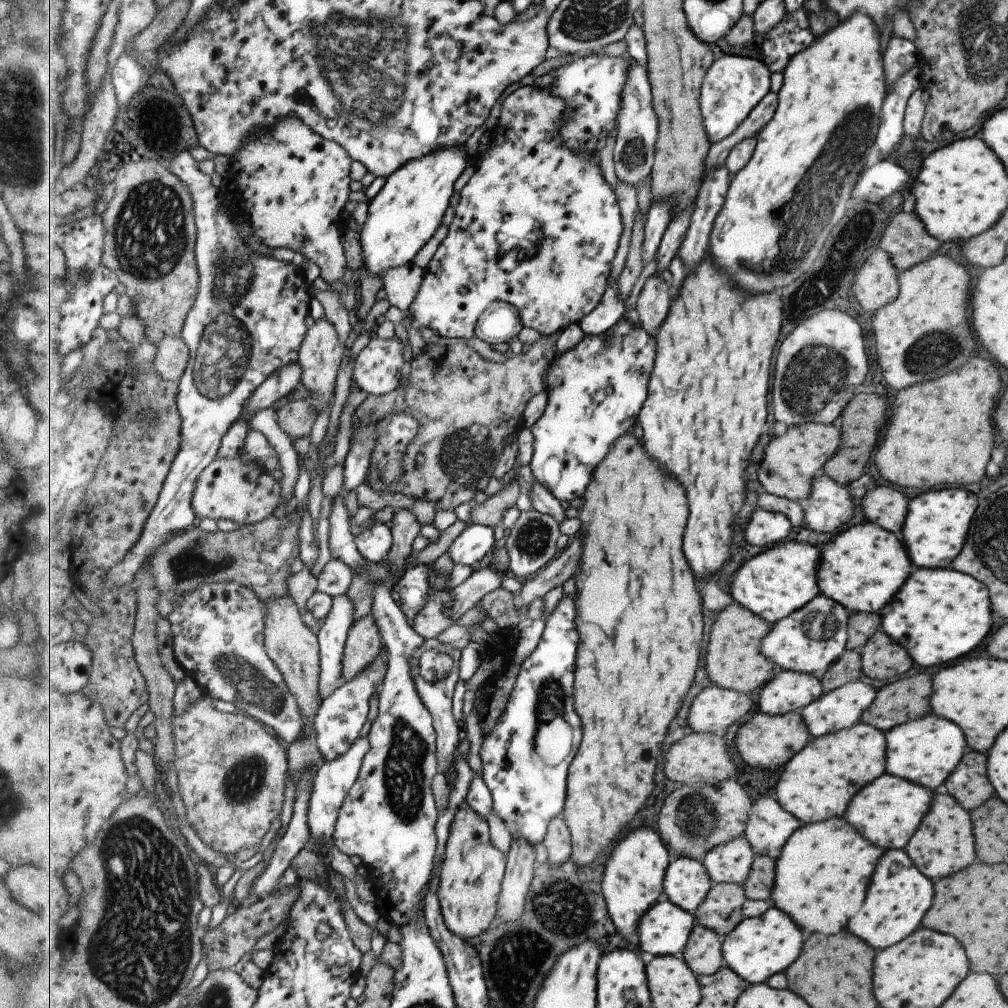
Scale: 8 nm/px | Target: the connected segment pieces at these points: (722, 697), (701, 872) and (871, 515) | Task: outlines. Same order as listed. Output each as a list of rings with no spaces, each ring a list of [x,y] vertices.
[[[720,686],[705,688],[689,710],[687,726],[695,732],[723,734],[731,724],[741,722],[753,710],[753,698],[747,693]]]
[[[679,857],[667,867],[664,894],[675,906],[695,914],[713,884],[709,871],[701,860]]]
[[[879,486],[867,492],[860,499],[863,518],[876,524],[901,539],[900,528],[907,512],[907,502],[901,492],[891,486]]]

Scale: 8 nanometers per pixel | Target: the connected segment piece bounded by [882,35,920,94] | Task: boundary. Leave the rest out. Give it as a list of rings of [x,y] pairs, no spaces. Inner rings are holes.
[[[891,36],[882,52],[883,68],[886,78],[886,94],[890,84],[905,72],[906,68],[919,61],[918,50],[913,42],[899,36]]]

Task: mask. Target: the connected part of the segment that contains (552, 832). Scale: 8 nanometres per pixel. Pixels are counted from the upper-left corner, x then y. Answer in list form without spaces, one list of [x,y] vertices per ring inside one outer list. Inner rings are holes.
[[[562,815],[550,822],[543,844],[547,848],[547,862],[552,865],[563,864],[572,856],[572,834]]]

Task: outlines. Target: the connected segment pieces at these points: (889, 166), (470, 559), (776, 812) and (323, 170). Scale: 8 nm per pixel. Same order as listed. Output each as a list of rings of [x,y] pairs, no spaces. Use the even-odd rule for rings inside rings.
[[[880,160],[868,168],[864,168],[855,179],[851,187],[851,196],[865,200],[865,202],[879,202],[885,196],[905,188],[905,182],[909,182],[909,188],[913,184],[911,177],[908,179],[903,169],[890,160]]]
[[[477,523],[469,525],[450,546],[451,560],[465,566],[473,566],[475,562],[483,563],[485,556],[498,546],[493,528]]]
[[[760,797],[753,802],[744,837],[750,842],[755,854],[769,855],[777,860],[791,835],[803,826],[802,821],[787,812],[776,798]]]
[[[297,115],[282,118],[274,127],[255,131],[230,159],[236,175],[231,195],[234,204],[246,203],[242,213],[256,235],[267,247],[289,248],[299,252],[308,262],[322,268],[321,278],[328,284],[345,279],[347,258],[341,236],[344,233],[345,204],[351,194],[351,169],[354,158],[337,141],[321,136]]]

